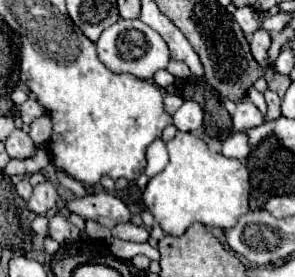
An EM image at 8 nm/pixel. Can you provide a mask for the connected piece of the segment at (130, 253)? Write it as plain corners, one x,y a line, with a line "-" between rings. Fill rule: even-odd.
110,239
110,251
118,259
130,259
138,253
148,255
148,259
158,259
158,251
150,243
128,243
122,239

